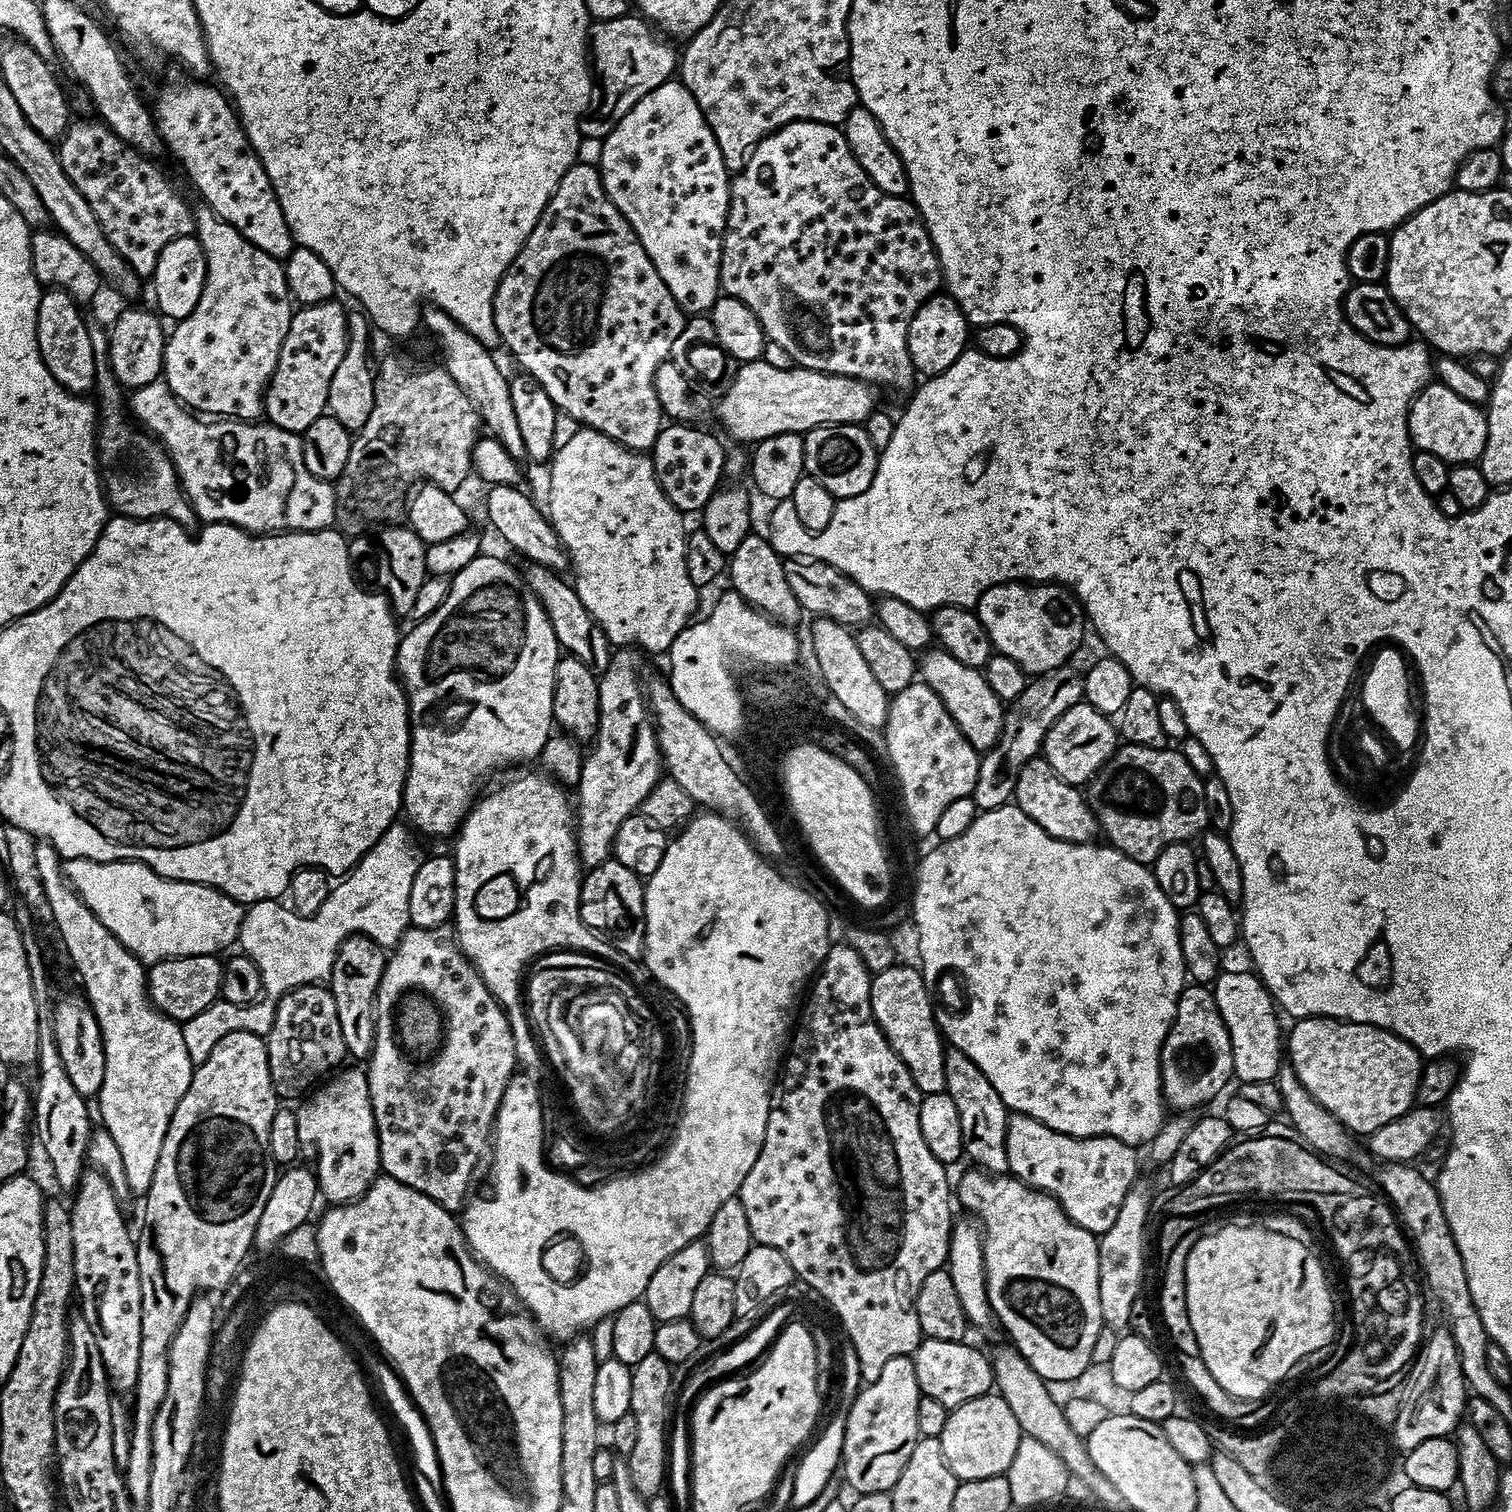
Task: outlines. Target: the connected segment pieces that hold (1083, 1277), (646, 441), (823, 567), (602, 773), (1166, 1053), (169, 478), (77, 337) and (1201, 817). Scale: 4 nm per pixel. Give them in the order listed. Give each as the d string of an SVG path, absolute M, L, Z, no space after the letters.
M971 1170L960 1180L960 1185L955 1185L954 1196L960 1204L978 1221L984 1238L984 1277L986 1278L986 1290L988 1291L988 1301L992 1307L992 1315L1008 1331L1011 1343L1030 1362L1032 1369L1044 1379L1045 1382L1052 1380L1076 1380L1083 1374L1087 1368L1093 1367L1092 1351L1094 1350L1094 1341L1098 1338L1100 1329L1105 1327L1102 1318L1102 1306L1098 1302L1098 1250L1100 1245L1097 1237L1091 1232L1087 1232L1082 1226L1075 1224L1062 1210L1060 1203L1054 1199L1049 1192L1039 1192L1037 1188L1032 1188L1017 1180L1011 1174L993 1174L983 1170Z
M577 162L570 166L570 170L566 170L566 174L562 174L562 182L558 190L550 198L550 202L546 202L534 230L530 230L530 238L526 238L522 250L498 282L498 290L492 301L494 302L494 326L500 335L500 344L508 347L512 351L513 358L524 367L521 369L527 375L533 376L542 386L542 390L546 390L546 394L550 394L557 410L563 415L565 412L570 419L577 420L575 422L577 425L598 430L606 434L606 438L614 438L614 442L632 449L633 452L647 453L654 446L666 420L654 388L654 374L658 374L658 366L671 357L674 338L682 334L686 314L678 306L674 294L670 294L666 282L658 278L658 270L654 262L650 262L642 242L638 242L634 230L626 222L624 215L604 193L604 186L600 182L600 169L597 165Z
M792 558L787 561L786 571L788 573L788 591L796 600L805 608L806 611L812 612L813 617L825 616L834 622L843 624L846 628L859 630L865 626L871 625L874 620L874 608L872 612L873 597L858 582L851 580L842 570L830 566L821 560L809 560L807 558Z
M617 647L606 670L598 676L599 726L596 728L596 735L591 745L592 752L589 751L585 755L580 781L576 785L577 847L580 849L581 865L587 869L596 868L611 857L620 824L641 809L645 798L662 778L662 759L657 731L650 717L642 680L640 682L639 655L641 656L641 653L635 647Z
M1189 983L1180 996L1176 1020L1166 1034L1166 1042L1160 1055L1160 1077L1167 1107L1172 1110L1200 1110L1203 1104L1210 1103L1227 1086L1228 1079L1231 1081L1233 1076L1230 1034L1224 1019L1218 1014L1212 989L1203 984Z
M124 420L99 421L96 454L102 469L106 499L119 515L131 516L134 520L171 517L179 510L180 503L183 505L186 500L184 489L180 486L180 475L172 464L171 456L165 452L164 445L135 423L132 424Z
M57 288L47 289L38 302L36 337L42 362L46 362L46 370L54 374L56 381L68 392L88 394L94 388L95 362L88 324L80 317L80 312L81 305L77 304L70 294Z
M1127 742L1121 743L1119 747L1117 747L1116 753L1104 763L1103 768L1101 768L1086 785L1086 799L1090 810L1096 815L1099 827L1102 829L1103 839L1107 841L1111 847L1118 849L1122 854L1126 854L1130 858L1134 858L1138 862L1149 866L1158 858L1158 854L1162 854L1162 850L1166 850L1166 846L1181 842L1195 841L1197 837L1209 827L1206 799L1203 798L1204 780L1190 766L1190 762L1186 762L1183 751L1176 749L1175 752L1172 748L1175 747L1165 746L1162 748L1151 748L1150 746L1138 746L1137 744Z

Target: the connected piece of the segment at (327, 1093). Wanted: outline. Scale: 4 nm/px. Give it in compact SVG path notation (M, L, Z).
M348 1068L339 1069L328 1079L325 1079L306 1099L300 1103L299 1110L295 1111L298 1122L298 1138L301 1149L313 1152L316 1158L314 1171L316 1173L317 1189L331 1205L347 1204L364 1195L373 1181L379 1176L380 1143L377 1138L377 1128L374 1126L373 1107L370 1106L369 1082L365 1069Z

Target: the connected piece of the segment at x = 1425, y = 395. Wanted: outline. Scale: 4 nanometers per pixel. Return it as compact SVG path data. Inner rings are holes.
M1430 382L1412 399L1412 404L1408 407L1408 436L1419 451L1438 454L1438 458L1442 458L1449 466L1476 464L1486 446L1488 418L1481 405L1472 404L1466 398L1460 398L1442 383Z

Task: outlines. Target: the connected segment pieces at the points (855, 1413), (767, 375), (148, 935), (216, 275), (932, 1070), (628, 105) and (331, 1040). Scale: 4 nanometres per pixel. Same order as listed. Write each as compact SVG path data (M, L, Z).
M912 1356L890 1358L886 1362L882 1374L878 1374L878 1382L864 1384L856 1395L856 1399L846 1409L845 1442L842 1457L842 1473L853 1488L853 1493L866 1492L891 1493L898 1482L898 1474L902 1474L902 1466L906 1466L910 1453L921 1438L918 1430L918 1402L922 1393L918 1386L918 1374L914 1370Z
M762 358L749 360L737 367L727 392L719 397L718 420L720 416L736 442L759 442L787 432L803 434L823 424L863 425L874 410L872 392L864 381L849 376L832 376L799 366L778 370L778 366L770 366Z
M64 860L64 875L69 884L94 910L94 914L145 965L151 966L173 956L210 956L223 953L223 948L235 945L240 938L240 927L244 921L245 905L230 898L224 892L205 884L168 880L150 866L140 864L137 860L115 860L98 862L97 860Z
M211 208L195 209L195 237L200 241L206 258L206 282L198 298L198 306L190 310L184 320L175 321L176 328L167 333L164 346L162 378L177 400L189 410L212 418L235 418L245 422L261 419L264 390L271 380L276 363L280 360L282 342L290 330L294 300L289 295L285 265L258 250L230 222L216 215Z
M893 962L888 968L877 971L872 978L870 1004L872 1013L888 1039L893 1050L906 1062L910 1078L924 1095L938 1094L946 1086L946 1066L949 1057L944 1057L946 1041L936 1019L936 1008L932 1004L933 993L926 986L923 971L919 967Z
M629 14L622 18L597 20L590 28L590 67L594 73L594 95L588 111L580 122L580 135L586 138L603 140L626 118L626 114L638 102L638 98L646 98L650 90L662 86L673 79L678 68L678 52L667 44L669 41L649 21L639 14Z
M323 983L304 984L301 988L295 988L293 992L285 992L281 1000L275 1001L275 1006L274 1022L266 1033L270 1078L276 1087L277 1097L298 1096L297 1098L300 1098L317 1081L327 1077L329 1073L339 1069L345 1063L343 1060L346 1060L346 1049L342 1038L342 1026L338 1026L338 1006L334 1006L331 991Z

